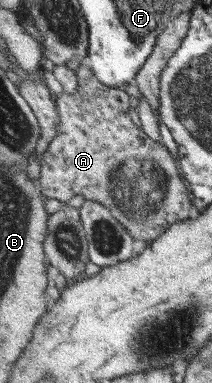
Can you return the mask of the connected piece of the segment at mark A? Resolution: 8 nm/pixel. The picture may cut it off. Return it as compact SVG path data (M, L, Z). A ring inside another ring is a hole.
M85 61L77 70L78 90L74 94L62 92L55 96L60 113L60 128L48 144L47 152L42 158L39 183L42 194L48 199L57 199L68 203L70 198L82 195L85 201L95 201L111 210L115 218L140 240L140 248L149 248L169 226L176 222L190 220L195 216L195 209L190 190L180 176L174 158L162 142L156 142L134 124L130 116L130 107L135 101L124 89L112 88L92 72Z

